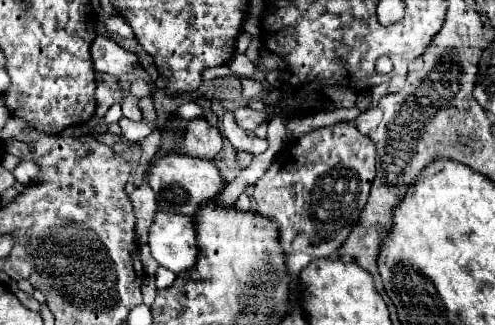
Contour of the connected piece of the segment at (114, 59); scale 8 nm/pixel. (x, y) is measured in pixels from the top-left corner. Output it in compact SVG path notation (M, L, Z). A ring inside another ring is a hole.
M95 37L91 45L91 57L93 65L101 73L109 73L115 77L123 77L131 69L139 67L137 57L125 49L121 49L115 41L105 37Z

